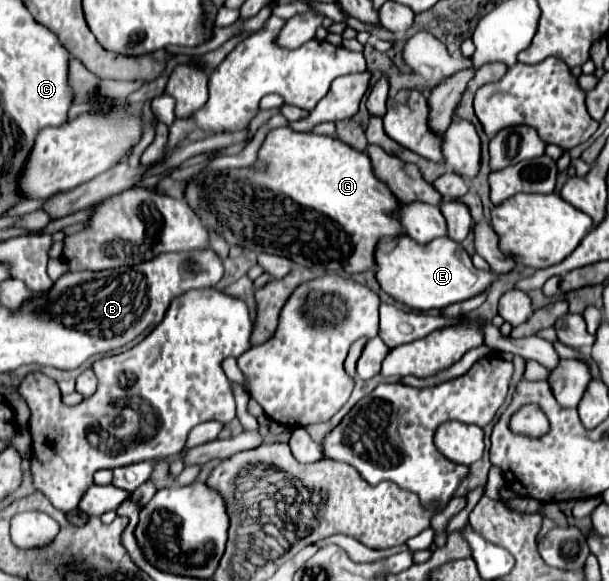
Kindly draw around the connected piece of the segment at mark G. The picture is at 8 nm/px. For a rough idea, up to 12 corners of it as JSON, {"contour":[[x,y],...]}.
{"contour":[[272,129],[266,173],[194,177],[228,245],[364,273],[406,235],[352,145]]}

